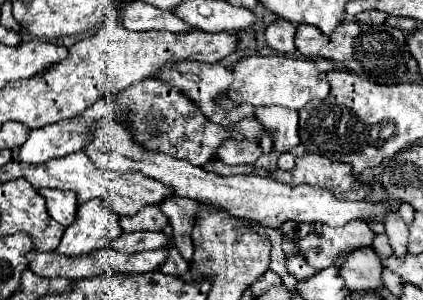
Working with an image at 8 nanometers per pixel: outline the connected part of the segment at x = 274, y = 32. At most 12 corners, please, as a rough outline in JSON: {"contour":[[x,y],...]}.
{"contour":[[275,20],[267,44],[283,54],[295,54],[295,24]]}

